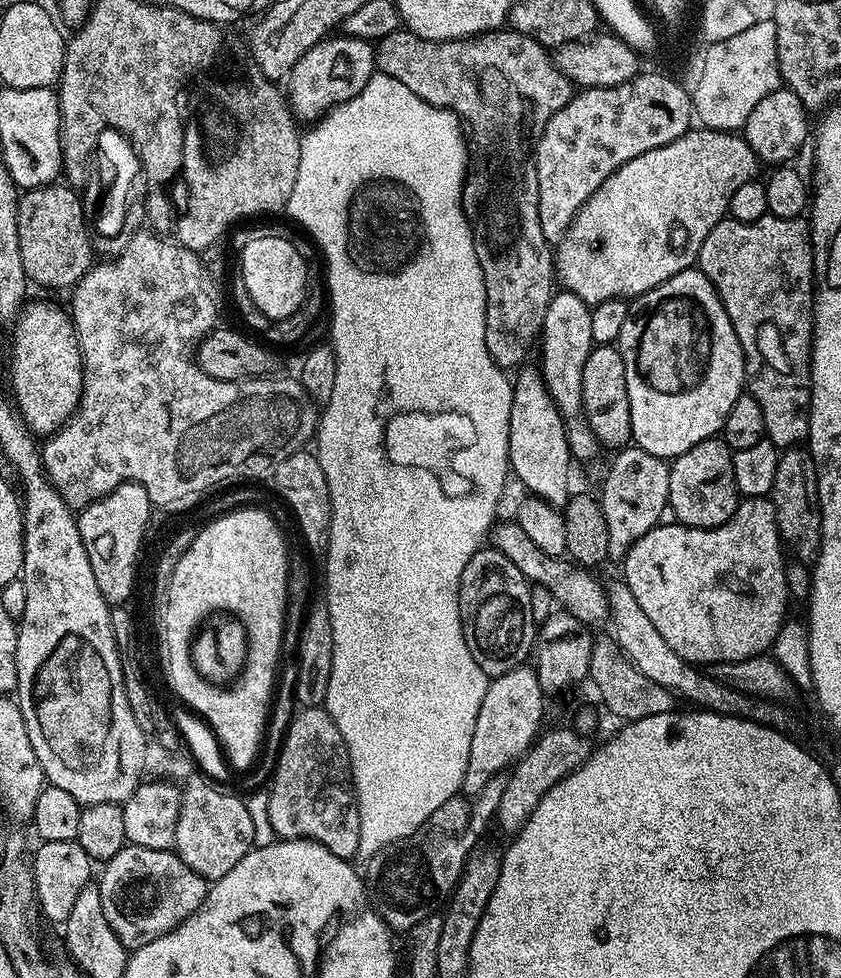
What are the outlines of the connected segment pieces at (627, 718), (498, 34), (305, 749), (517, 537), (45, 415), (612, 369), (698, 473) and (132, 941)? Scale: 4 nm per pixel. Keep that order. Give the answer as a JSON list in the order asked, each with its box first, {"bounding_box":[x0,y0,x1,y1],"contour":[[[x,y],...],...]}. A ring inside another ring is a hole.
[{"bounding_box":[588,638,674,722],"contour":[[[605,638],[597,639],[592,646],[592,657],[588,667],[591,683],[596,683],[604,704],[620,719],[620,722],[631,722],[642,718],[654,718],[654,714],[666,714],[673,711],[674,697],[658,682],[650,682],[646,674],[642,674],[625,658],[615,640]]]},{"bounding_box":[375,30,574,370],"contour":[[[401,30],[394,34],[386,34],[386,38],[382,38],[375,45],[375,50],[376,67],[379,71],[385,72],[390,78],[398,78],[398,82],[402,82],[402,86],[406,86],[406,90],[418,94],[418,98],[422,98],[427,104],[455,112],[466,129],[466,147],[470,157],[470,167],[464,178],[462,203],[468,224],[472,227],[474,254],[478,254],[478,262],[482,266],[484,285],[486,286],[486,346],[487,350],[490,351],[491,360],[496,365],[505,370],[512,370],[512,367],[523,362],[531,346],[533,349],[536,339],[543,331],[546,310],[554,295],[554,287],[552,288],[552,280],[554,284],[554,252],[548,239],[542,234],[542,222],[538,218],[538,178],[536,177],[534,153],[536,143],[540,141],[540,135],[546,122],[550,122],[550,118],[554,114],[558,114],[558,110],[562,110],[562,106],[566,106],[566,102],[572,100],[574,85],[571,80],[566,78],[566,74],[562,74],[562,70],[550,55],[549,49],[539,44],[534,38],[523,36],[521,32],[515,30],[486,32],[483,36],[462,40],[427,40],[413,32]]]},{"bounding_box":[267,706,360,861],"contour":[[[323,706],[318,708],[300,708],[288,724],[288,732],[284,736],[284,743],[280,745],[280,750],[275,760],[276,773],[272,776],[272,788],[269,787],[267,789],[267,794],[270,826],[274,826],[277,837],[286,840],[313,840],[322,846],[326,846],[326,850],[330,850],[336,856],[340,856],[346,861],[351,861],[353,859],[352,855],[355,857],[359,853],[360,842],[360,811],[356,805],[356,785],[352,783],[352,762],[348,753],[348,747],[338,730],[338,726],[334,726],[334,718],[330,718],[327,708]]]},{"bounding_box":[490,522,609,626],"contour":[[[515,522],[497,523],[490,533],[490,540],[502,554],[506,554],[506,558],[510,558],[510,562],[514,562],[514,566],[518,566],[518,570],[522,570],[529,585],[536,587],[537,584],[538,587],[545,588],[560,603],[557,605],[563,611],[569,612],[571,616],[589,626],[595,626],[599,620],[609,619],[609,593],[604,584],[600,585],[592,577],[593,573],[589,569],[571,559],[538,550],[538,546],[534,546],[534,542],[526,535],[526,530],[522,530],[522,526]]]},{"bounding_box":[12,303,84,434],"contour":[[[29,303],[16,322],[16,346],[12,356],[12,388],[16,404],[24,415],[25,422],[33,433],[51,434],[68,419],[76,410],[80,401],[81,386],[84,381],[84,367],[80,357],[80,347],[76,337],[76,327],[72,324],[72,317],[54,304]]]},{"bounding_box":[582,344,632,450],"contour":[[[598,344],[582,366],[582,416],[589,431],[601,445],[619,450],[632,440],[630,422],[630,398],[626,390],[626,366],[622,362],[619,347]]]},{"bounding_box":[668,438,738,528],"contour":[[[713,438],[698,442],[698,446],[690,446],[686,454],[675,457],[670,464],[670,494],[668,507],[674,510],[677,521],[690,528],[717,528],[722,526],[736,513],[738,493],[734,482],[734,466],[732,465],[733,449],[723,439]]]},{"bounding_box":[98,844,210,950],"contour":[[[128,844],[114,858],[103,865],[104,877],[98,880],[102,894],[102,914],[106,914],[106,922],[118,934],[125,950],[135,950],[146,946],[146,942],[154,942],[154,938],[162,938],[162,934],[173,932],[182,924],[206,898],[210,884],[199,876],[182,858],[172,850],[146,850],[146,846]]]}]

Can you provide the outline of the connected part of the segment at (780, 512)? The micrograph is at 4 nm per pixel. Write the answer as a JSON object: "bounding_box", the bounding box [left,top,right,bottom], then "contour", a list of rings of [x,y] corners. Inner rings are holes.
{"bounding_box":[770,446,822,565],"contour":[[[797,446],[780,452],[778,470],[774,470],[774,486],[770,499],[776,511],[776,525],[787,551],[797,556],[801,565],[811,565],[820,553],[822,514],[816,481],[816,463],[803,447]]]}

